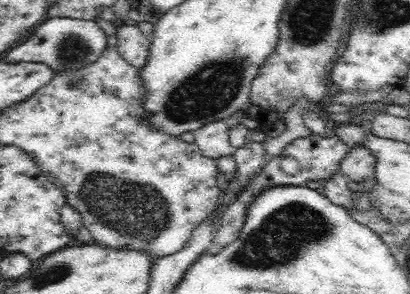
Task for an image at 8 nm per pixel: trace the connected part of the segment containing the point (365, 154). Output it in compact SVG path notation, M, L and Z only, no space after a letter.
M357 144L347 150L346 156L339 164L339 171L345 173L348 180L366 182L374 177L374 166L374 154L364 145Z

